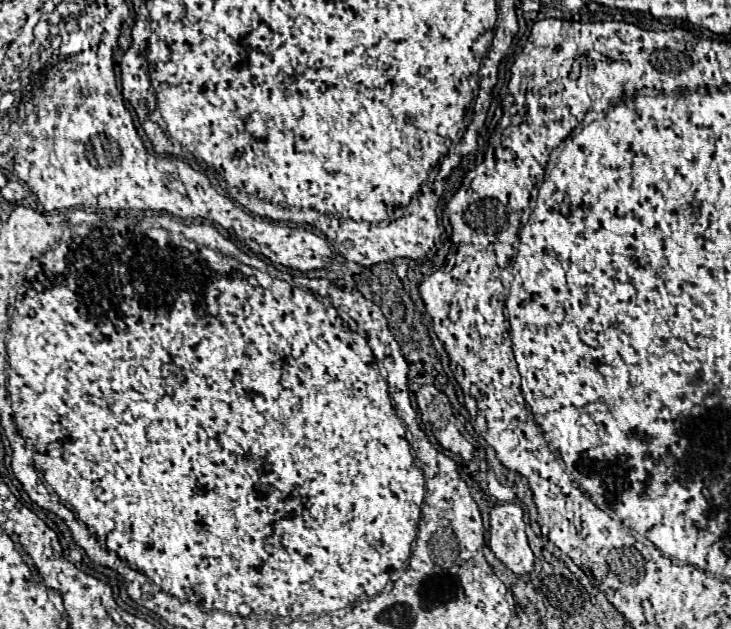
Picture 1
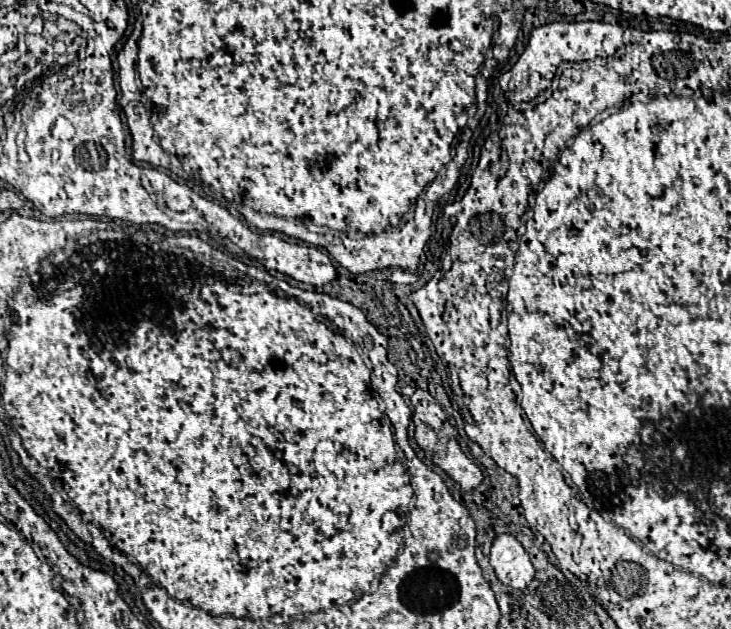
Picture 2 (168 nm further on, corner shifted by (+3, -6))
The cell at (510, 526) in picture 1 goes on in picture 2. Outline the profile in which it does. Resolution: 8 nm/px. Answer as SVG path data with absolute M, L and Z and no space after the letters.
M513 535L495 537L491 547L491 567L495 569L497 579L513 589L525 589L535 575L529 555Z

